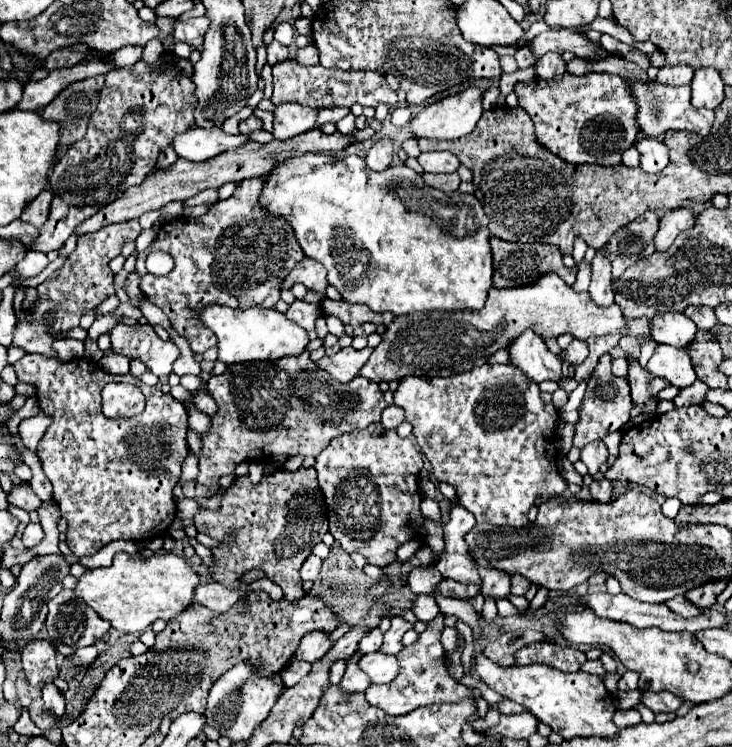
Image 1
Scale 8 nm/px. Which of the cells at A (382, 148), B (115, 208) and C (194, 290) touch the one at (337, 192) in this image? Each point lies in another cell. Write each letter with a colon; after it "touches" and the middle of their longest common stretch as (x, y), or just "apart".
A: touches (373, 170)
B: touches (293, 158)
C: touches (279, 217)

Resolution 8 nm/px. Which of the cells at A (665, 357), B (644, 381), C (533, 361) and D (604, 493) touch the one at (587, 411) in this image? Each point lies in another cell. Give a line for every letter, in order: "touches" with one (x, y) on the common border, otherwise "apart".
A: apart
B: touches (629, 389)
C: apart
D: apart

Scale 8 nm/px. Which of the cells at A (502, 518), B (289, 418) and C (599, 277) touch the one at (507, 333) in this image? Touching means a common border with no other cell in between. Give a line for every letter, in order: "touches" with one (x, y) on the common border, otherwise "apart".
A: touches (443, 376)
B: touches (369, 379)
C: touches (597, 303)

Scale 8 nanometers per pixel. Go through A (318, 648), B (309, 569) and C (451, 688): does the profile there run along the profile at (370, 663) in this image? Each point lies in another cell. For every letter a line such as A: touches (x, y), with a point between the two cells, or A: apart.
A: apart
B: apart
C: touches (391, 679)

